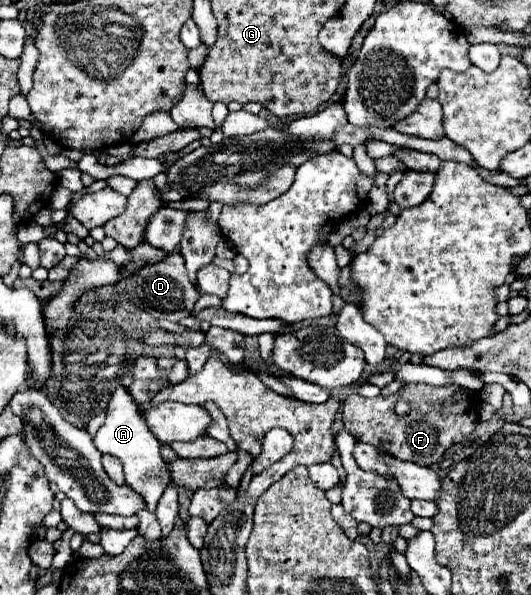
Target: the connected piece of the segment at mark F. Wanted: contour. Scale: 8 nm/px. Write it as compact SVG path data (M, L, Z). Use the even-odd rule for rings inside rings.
M407 383L401 387L397 395L391 397L373 397L363 399L361 395L349 395L343 401L343 423L349 433L361 441L371 445L387 443L387 453L395 455L401 461L411 461L417 465L433 465L441 459L445 449L461 443L473 429L479 419L479 397L469 397L463 401L453 401L453 395L459 391L459 385L441 385L433 387L427 383ZM405 399L411 403L411 411L405 417L395 413L395 401Z

